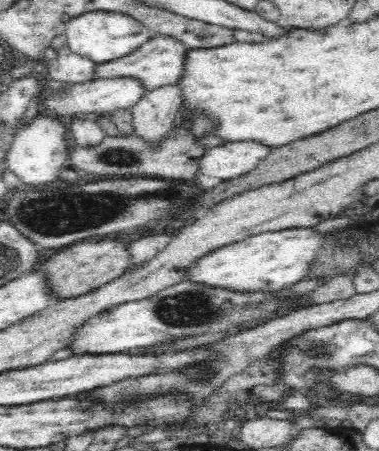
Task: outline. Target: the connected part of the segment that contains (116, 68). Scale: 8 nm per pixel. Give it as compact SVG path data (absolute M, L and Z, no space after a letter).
M155 34L144 45L139 46L125 57L109 62L95 63L90 80L109 80L109 78L135 78L145 88L146 92L157 90L161 86L176 84L182 75L185 52L188 46L172 36Z

